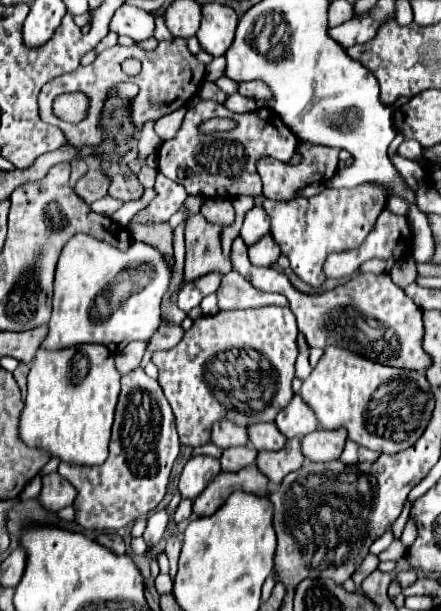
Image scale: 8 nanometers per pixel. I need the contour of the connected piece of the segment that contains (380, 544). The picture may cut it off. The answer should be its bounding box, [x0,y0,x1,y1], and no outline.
[370,531,392,555]

